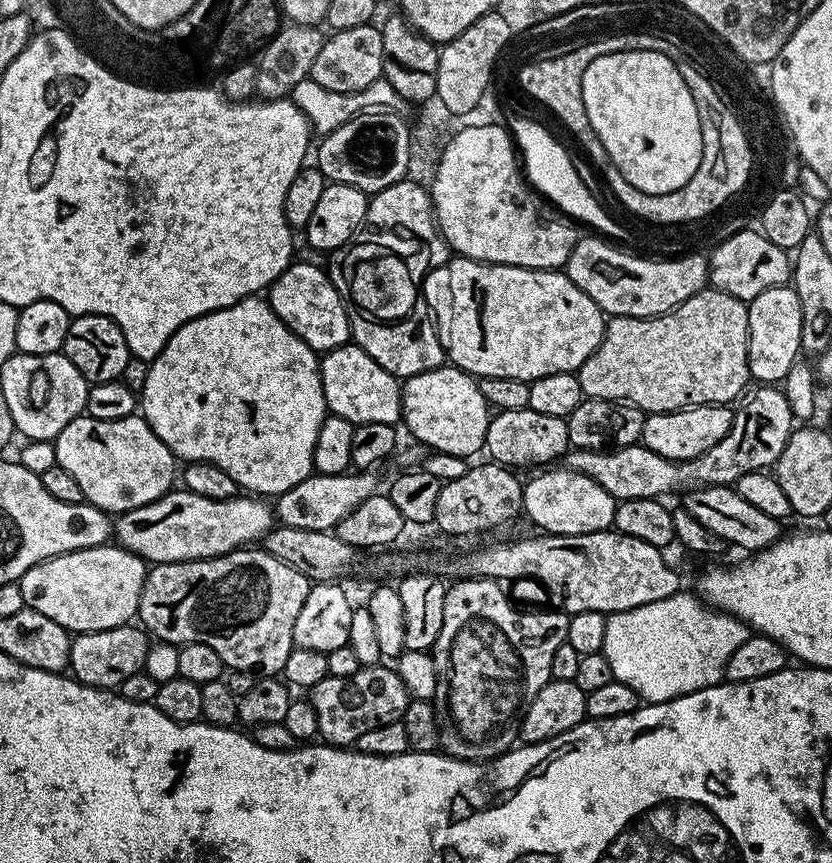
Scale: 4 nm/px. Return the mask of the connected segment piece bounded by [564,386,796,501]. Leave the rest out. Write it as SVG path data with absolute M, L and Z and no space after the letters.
M760 386L752 398L735 411L727 437L694 459L675 461L662 458L643 444L611 449L607 452L573 449L564 458L565 465L590 477L617 501L636 497L662 498L670 492L677 494L706 485L735 485L743 474L773 467L794 431L795 416L790 410L783 389Z

